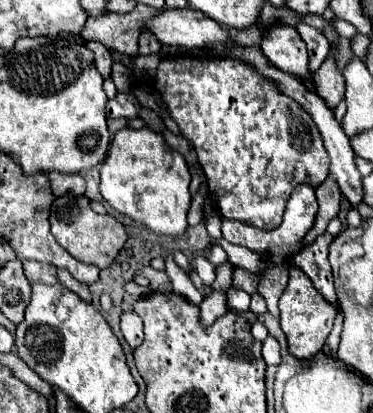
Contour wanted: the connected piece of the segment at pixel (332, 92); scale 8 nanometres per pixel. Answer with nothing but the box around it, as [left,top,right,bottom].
[314,54,344,110]

